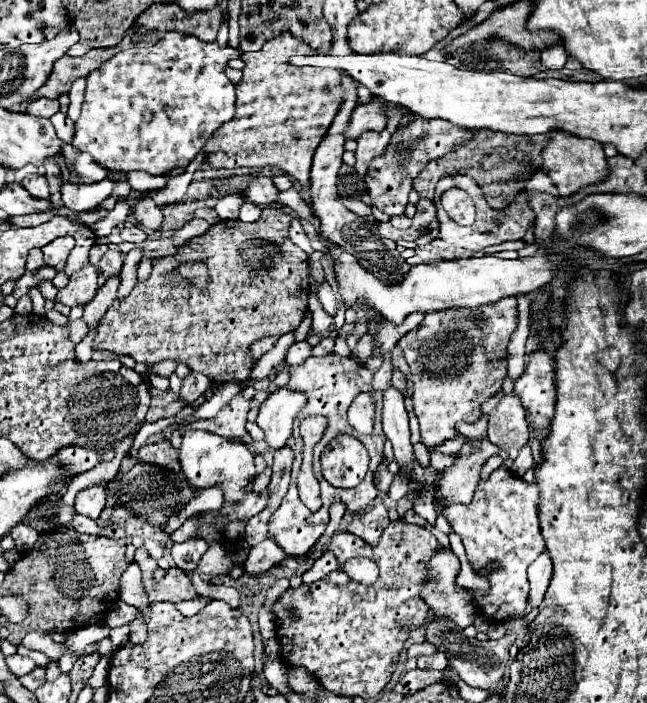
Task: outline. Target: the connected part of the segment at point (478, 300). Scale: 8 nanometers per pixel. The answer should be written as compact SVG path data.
M328 247L330 253L336 259L336 281L340 285L340 293L346 301L348 307L352 307L354 303L368 305L374 307L380 315L386 315L386 319L394 325L400 325L404 321L404 315L410 315L414 311L420 313L432 313L432 311L444 311L444 309L452 309L452 307L468 307L468 309L478 309L482 305L488 303L496 303L504 297L518 297L528 295L540 287L544 287L554 273L558 271L544 255L534 255L534 257L524 257L524 259L516 259L516 261L506 261L500 257L480 257L480 259L462 259L462 261L440 261L436 265L416 265L410 269L410 273L404 277L404 281L400 281L398 285L386 285L382 281L378 281L370 271L366 271L356 257L352 257L350 253L346 253L342 247Z

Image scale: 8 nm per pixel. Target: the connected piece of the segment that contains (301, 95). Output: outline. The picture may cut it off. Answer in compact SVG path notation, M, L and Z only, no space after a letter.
M284 33L276 39L270 39L270 43L264 43L260 51L256 53L242 53L240 59L244 61L242 69L242 81L236 85L236 117L230 123L224 123L208 141L204 147L204 155L208 163L216 169L234 169L234 167L277 167L292 175L302 183L304 189L308 189L308 177L310 177L310 165L314 151L318 143L322 141L322 135L332 123L332 117L336 113L334 105L340 107L340 71L334 69L316 69L316 67L292 67L286 63L290 55L306 55L316 53L306 43L298 41L290 33Z

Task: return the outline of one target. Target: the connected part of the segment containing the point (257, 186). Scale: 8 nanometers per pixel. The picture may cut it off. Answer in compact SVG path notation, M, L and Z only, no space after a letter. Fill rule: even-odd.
M256 177L240 191L240 195L244 197L244 201L256 205L272 205L278 197L278 189L274 187L270 177Z

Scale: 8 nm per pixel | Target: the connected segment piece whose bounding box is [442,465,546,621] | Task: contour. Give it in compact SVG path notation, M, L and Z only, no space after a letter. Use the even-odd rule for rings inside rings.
M502 465L486 481L478 483L476 497L470 505L448 503L446 507L442 507L442 515L462 537L468 561L476 573L492 561L500 563L496 571L484 575L492 583L488 595L476 595L470 591L480 607L480 613L490 621L504 621L512 613L524 611L528 597L526 569L542 553L542 549L546 549L538 525L538 485L526 483Z

